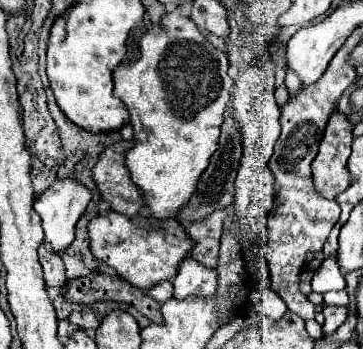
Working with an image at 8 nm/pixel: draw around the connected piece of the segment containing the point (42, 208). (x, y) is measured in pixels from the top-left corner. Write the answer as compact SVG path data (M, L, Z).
M58 178L42 196L36 198L34 210L42 218L42 228L44 228L44 244L52 248L54 252L62 252L64 248L70 246L74 240L74 226L78 218L84 214L86 206L92 200L92 190L88 190L84 184L78 184L74 178Z

